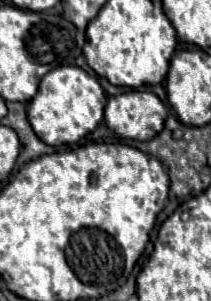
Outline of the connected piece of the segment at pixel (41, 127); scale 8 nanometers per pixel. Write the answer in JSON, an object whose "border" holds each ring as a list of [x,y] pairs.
{"border":[[[64,65],[48,71],[48,75],[44,75],[44,79],[40,81],[38,93],[28,103],[28,121],[34,133],[46,145],[56,147],[76,143],[84,135],[92,133],[104,117],[104,107],[106,93],[100,87],[100,83],[94,77],[90,77],[84,69],[76,65]]]}

